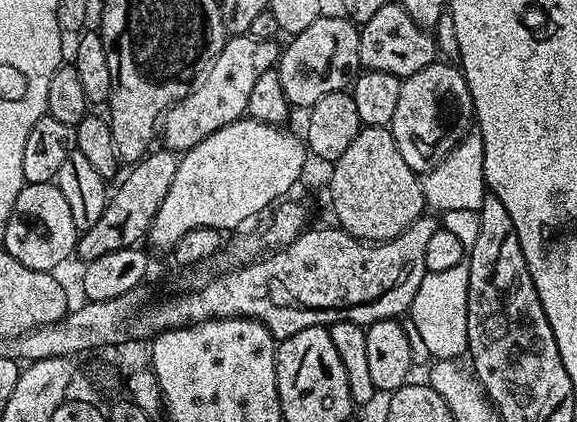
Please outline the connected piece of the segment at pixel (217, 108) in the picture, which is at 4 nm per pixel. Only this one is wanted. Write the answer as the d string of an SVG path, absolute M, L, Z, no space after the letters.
M233 35L218 53L215 63L208 68L204 78L197 82L185 99L179 99L162 116L163 146L167 150L183 153L189 151L198 141L210 137L218 129L234 121L245 118L250 92L254 90L254 81L262 73L277 66L281 44L276 39L256 39L251 35Z

